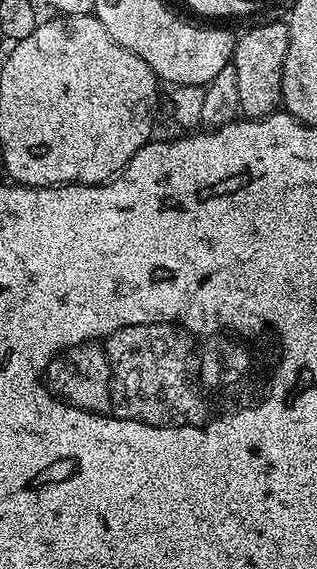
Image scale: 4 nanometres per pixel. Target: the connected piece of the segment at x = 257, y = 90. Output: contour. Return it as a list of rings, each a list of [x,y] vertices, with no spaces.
[[[257,24],[236,37],[231,66],[239,78],[240,113],[246,119],[263,119],[281,104],[281,83],[289,45],[289,25]]]

